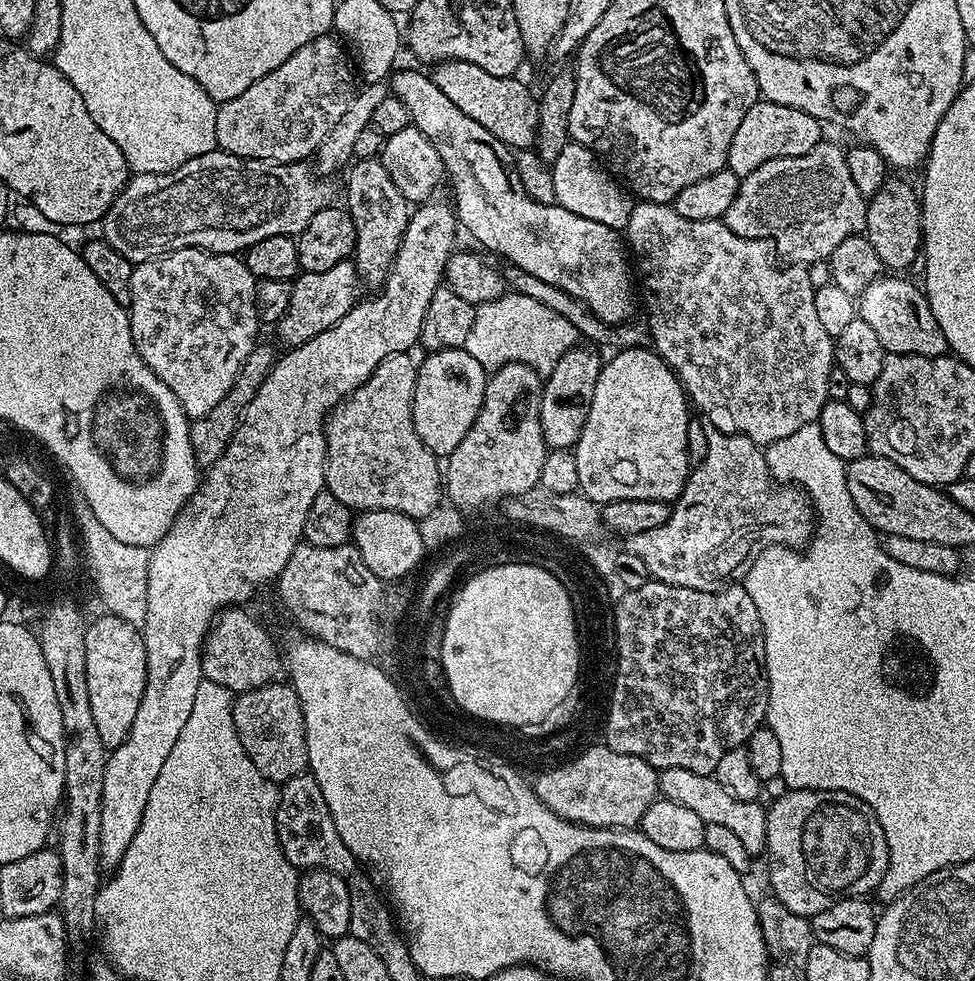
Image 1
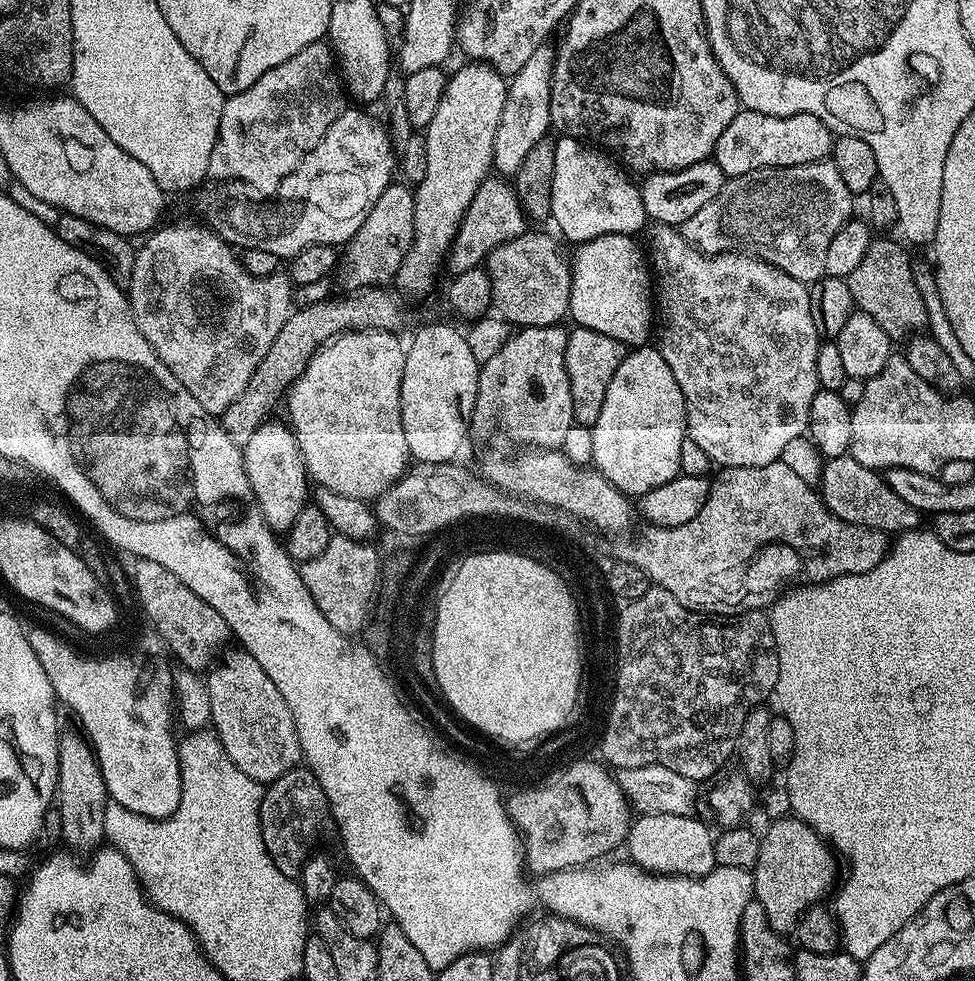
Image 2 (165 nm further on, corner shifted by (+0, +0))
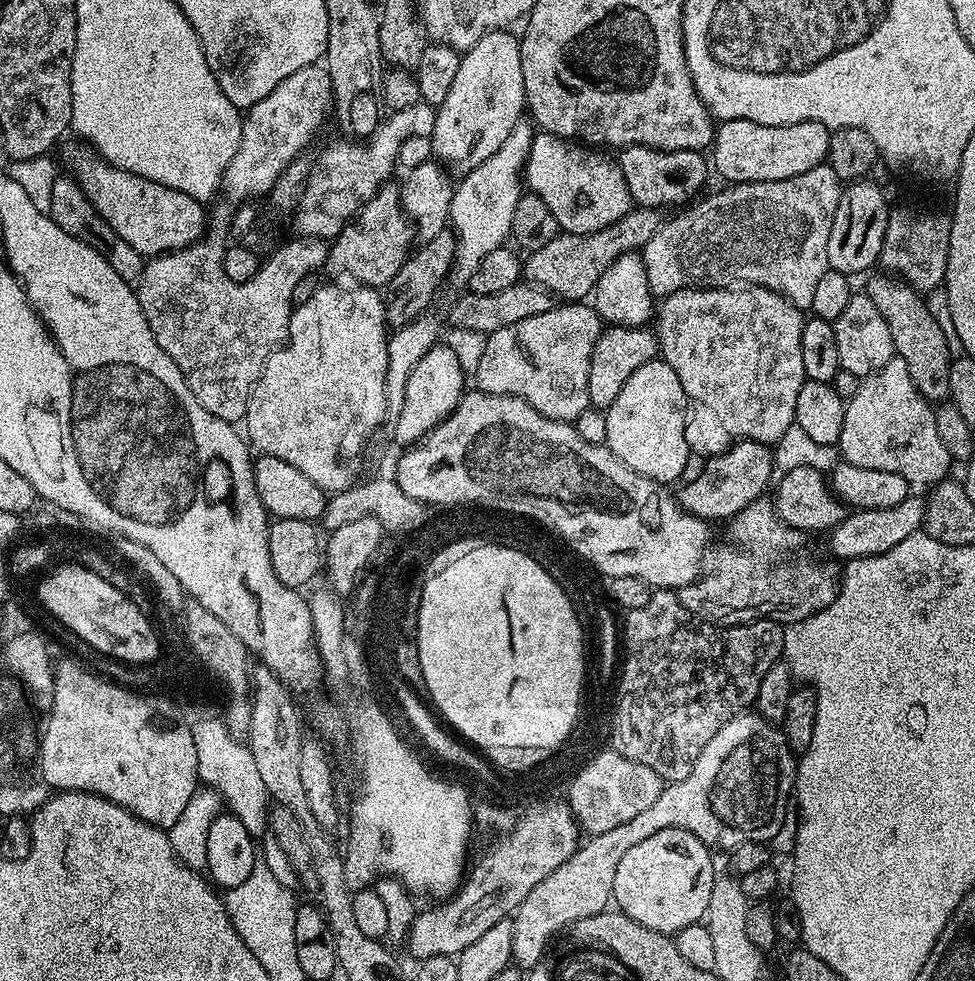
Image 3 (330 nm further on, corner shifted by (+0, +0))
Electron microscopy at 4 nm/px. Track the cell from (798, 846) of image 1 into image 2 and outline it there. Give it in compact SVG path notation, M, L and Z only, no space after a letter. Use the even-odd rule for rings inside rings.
M776 819L767 826L769 828L760 836L758 862L752 877L754 898L762 902L762 910L766 910L766 918L772 929L781 934L788 934L788 931L791 933L797 927L800 916L806 909L823 901L820 899L827 894L828 887L830 892L837 879L837 861L829 845L803 820Z

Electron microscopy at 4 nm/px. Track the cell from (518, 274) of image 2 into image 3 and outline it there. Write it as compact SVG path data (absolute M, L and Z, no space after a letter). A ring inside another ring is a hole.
M636 206L633 207L632 211L627 212L618 222L614 222L597 232L578 234L577 236L572 232L564 232L561 235L555 236L546 246L542 246L542 250L527 253L526 259L522 264L523 279L529 284L537 284L538 287L545 288L545 290L552 293L553 297L559 298L561 301L583 301L595 293L598 278L602 276L604 271L619 256L627 252L642 250L646 246L646 242L650 242L650 238L654 238L654 234L659 230L662 223L662 217L660 216L661 213L655 208L641 208Z

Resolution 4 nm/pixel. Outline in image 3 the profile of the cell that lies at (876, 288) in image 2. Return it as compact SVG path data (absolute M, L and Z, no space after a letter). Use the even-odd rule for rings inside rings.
M879 274L868 280L866 295L872 299L874 306L886 318L886 326L890 326L890 338L896 347L896 355L901 356L910 370L910 378L914 386L929 402L944 402L948 395L948 371L952 365L953 353L948 353L948 336L942 325L936 321L934 313L928 309L923 295L911 288L906 281L891 274Z

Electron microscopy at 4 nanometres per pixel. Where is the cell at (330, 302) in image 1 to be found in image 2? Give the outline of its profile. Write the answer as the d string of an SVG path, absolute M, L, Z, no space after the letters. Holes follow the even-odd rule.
M393 182L388 185L386 190L382 190L382 198L374 202L370 214L366 214L366 222L353 235L352 239L346 245L348 251L348 261L343 261L342 272L344 268L344 280L348 283L349 289L354 288L374 288L387 285L395 281L398 270L406 258L406 254L412 245L414 238L414 192L407 183Z

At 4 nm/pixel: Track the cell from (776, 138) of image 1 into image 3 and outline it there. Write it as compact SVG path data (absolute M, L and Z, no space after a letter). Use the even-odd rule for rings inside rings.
M725 120L715 129L710 164L724 182L778 182L814 170L825 163L832 132L822 122L807 120L782 126L766 126L749 120Z

